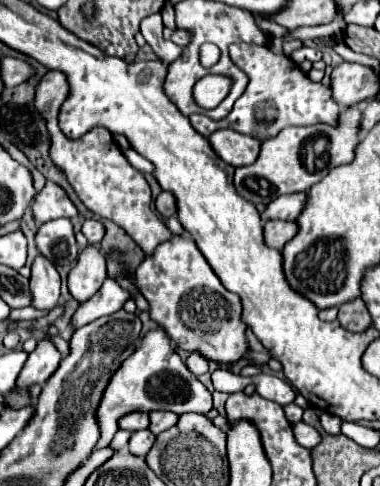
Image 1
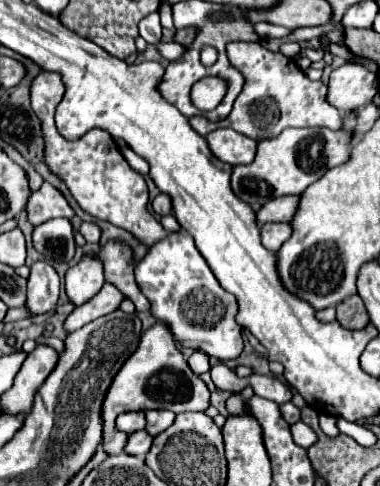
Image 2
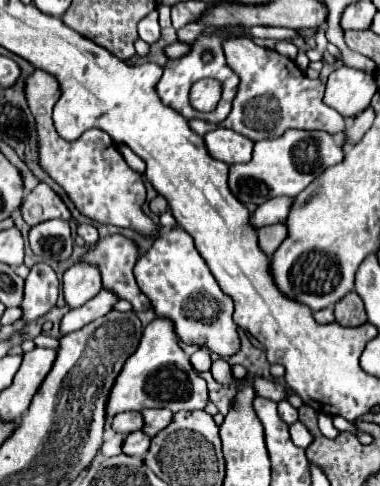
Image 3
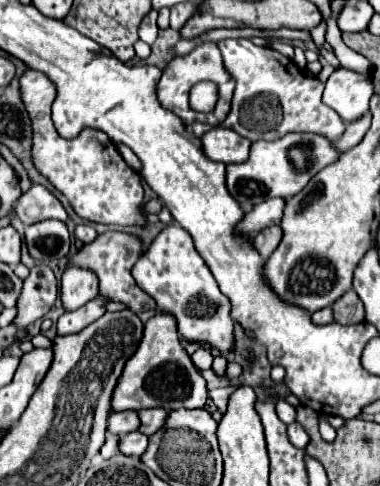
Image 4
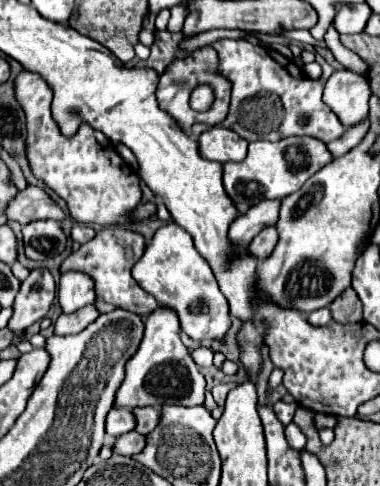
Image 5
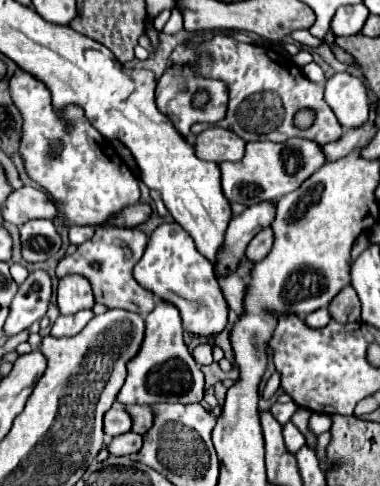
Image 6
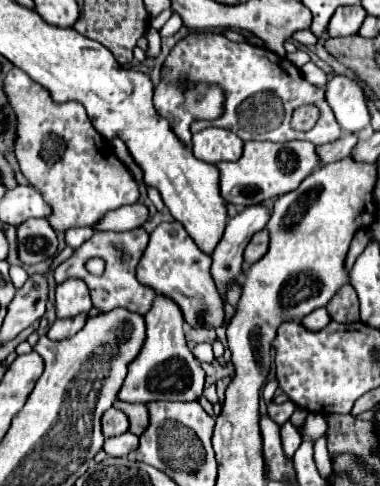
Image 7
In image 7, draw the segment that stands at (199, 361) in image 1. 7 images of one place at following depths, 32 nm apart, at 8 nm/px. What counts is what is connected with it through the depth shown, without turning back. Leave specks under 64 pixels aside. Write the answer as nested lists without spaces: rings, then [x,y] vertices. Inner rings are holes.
[[[202,342],[202,344],[198,344],[192,352],[194,352],[194,356],[196,356],[200,362],[212,362],[212,360],[214,360],[214,352],[212,352],[210,342]]]

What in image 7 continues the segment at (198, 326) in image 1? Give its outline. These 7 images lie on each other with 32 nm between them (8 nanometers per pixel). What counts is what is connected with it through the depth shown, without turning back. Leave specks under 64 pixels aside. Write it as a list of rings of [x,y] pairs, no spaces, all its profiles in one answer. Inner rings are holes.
[[[164,222],[150,234],[150,244],[144,250],[136,276],[158,294],[172,298],[182,308],[184,320],[192,328],[216,328],[224,322],[224,302],[220,300],[210,276],[210,256],[200,252],[180,222]]]

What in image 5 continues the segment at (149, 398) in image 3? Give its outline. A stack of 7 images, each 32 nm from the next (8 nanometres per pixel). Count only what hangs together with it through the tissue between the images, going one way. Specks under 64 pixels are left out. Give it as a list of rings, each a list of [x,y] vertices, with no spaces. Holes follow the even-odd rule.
[[[156,308],[146,318],[146,330],[142,344],[126,364],[126,378],[116,394],[116,404],[124,408],[134,406],[162,406],[162,404],[182,404],[196,406],[204,402],[204,376],[196,362],[192,360],[188,348],[180,340],[180,320],[170,308]]]

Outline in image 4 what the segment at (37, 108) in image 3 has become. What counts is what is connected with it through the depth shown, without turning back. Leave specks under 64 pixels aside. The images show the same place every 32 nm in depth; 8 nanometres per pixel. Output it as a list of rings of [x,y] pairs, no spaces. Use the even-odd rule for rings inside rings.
[[[26,70],[20,76],[20,98],[28,108],[28,118],[32,120],[32,162],[34,168],[48,178],[48,182],[66,196],[72,210],[88,222],[98,224],[114,224],[114,226],[130,226],[144,224],[146,218],[140,214],[140,206],[144,200],[144,190],[140,184],[140,174],[134,172],[124,158],[118,154],[112,140],[100,132],[86,128],[80,136],[72,140],[64,140],[58,136],[56,126],[50,118],[50,106],[56,98],[56,90],[52,82],[34,70]]]

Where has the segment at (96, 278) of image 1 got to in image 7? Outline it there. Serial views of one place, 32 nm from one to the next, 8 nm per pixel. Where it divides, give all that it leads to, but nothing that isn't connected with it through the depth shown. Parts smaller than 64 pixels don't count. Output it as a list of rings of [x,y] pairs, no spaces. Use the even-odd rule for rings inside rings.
[[[72,278],[56,288],[56,318],[78,316],[92,308],[88,288],[82,280]]]

